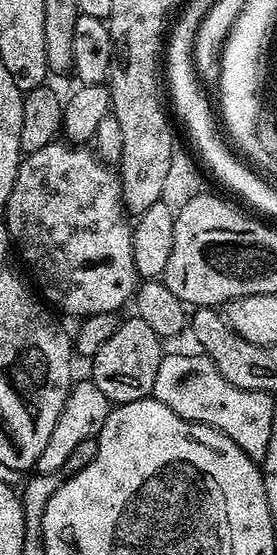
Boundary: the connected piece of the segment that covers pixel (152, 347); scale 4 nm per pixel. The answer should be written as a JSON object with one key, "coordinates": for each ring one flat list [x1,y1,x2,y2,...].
{"coordinates":[[131,317,125,323,123,320,110,337,110,341,106,341,106,345,102,345,98,349,98,353,91,356,90,378,92,383,98,385,98,389,102,389,102,393,106,393,106,397,113,405,149,398,154,389,154,377,158,377,158,365,162,358,160,345,162,345,162,339,154,333,153,329,150,329,149,325,146,325,146,322,137,317]]}

